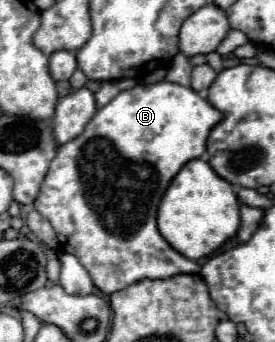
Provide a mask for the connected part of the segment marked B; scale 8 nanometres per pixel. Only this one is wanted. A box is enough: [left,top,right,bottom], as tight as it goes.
[34,81,222,295]

